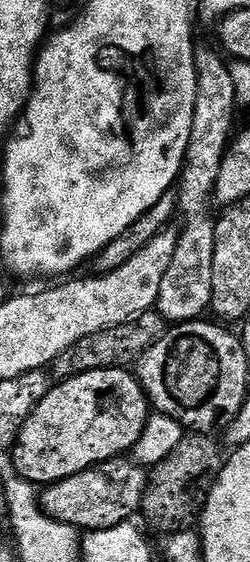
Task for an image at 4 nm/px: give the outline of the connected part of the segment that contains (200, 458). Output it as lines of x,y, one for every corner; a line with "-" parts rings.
204,433
185,434
184,440
155,467
151,468
148,484
140,502
139,514
145,515
156,527
180,529
185,525
192,525
204,513
204,506
208,503
208,495
216,478
224,468
226,459
216,448
215,438

